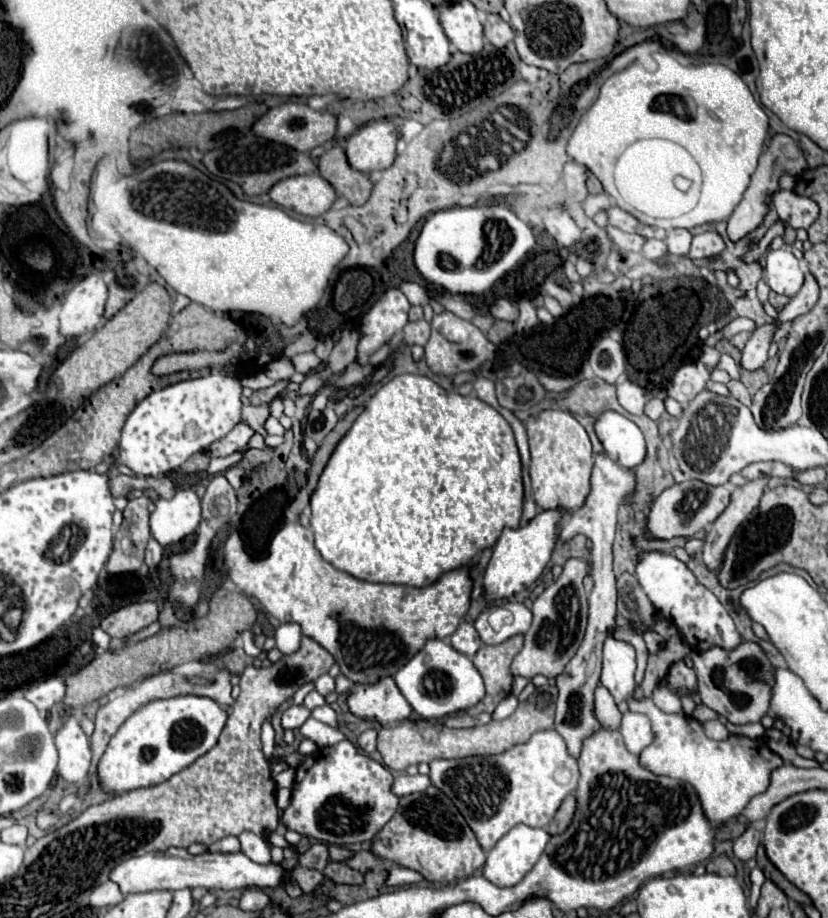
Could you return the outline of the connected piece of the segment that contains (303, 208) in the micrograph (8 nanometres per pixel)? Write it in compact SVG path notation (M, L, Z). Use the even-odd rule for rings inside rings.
M314 172L280 180L270 190L270 198L284 208L296 210L298 214L322 216L338 196L332 184Z

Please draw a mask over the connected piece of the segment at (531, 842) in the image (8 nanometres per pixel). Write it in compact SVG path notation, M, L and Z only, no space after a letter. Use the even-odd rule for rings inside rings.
M526 824L514 826L510 832L506 832L506 836L502 836L496 842L496 846L492 850L488 850L488 858L486 858L486 864L482 870L484 878L500 888L518 884L532 870L532 866L538 862L538 858L542 856L548 838L550 838L550 834L542 828L530 828Z

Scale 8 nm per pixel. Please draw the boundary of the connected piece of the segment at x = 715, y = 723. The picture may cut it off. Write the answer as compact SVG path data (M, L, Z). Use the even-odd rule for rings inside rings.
M710 720L704 724L704 730L710 738L714 740L726 740L726 736L730 736L730 732L726 730L726 726L720 720Z

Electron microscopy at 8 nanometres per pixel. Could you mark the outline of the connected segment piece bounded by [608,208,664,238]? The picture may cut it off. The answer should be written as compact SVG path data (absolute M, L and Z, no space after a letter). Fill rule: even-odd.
M610 208L608 210L608 222L624 232L632 232L632 234L640 234L644 238L662 238L662 230L654 228L654 226L646 226L642 222L638 222L632 214L620 210L620 208Z

